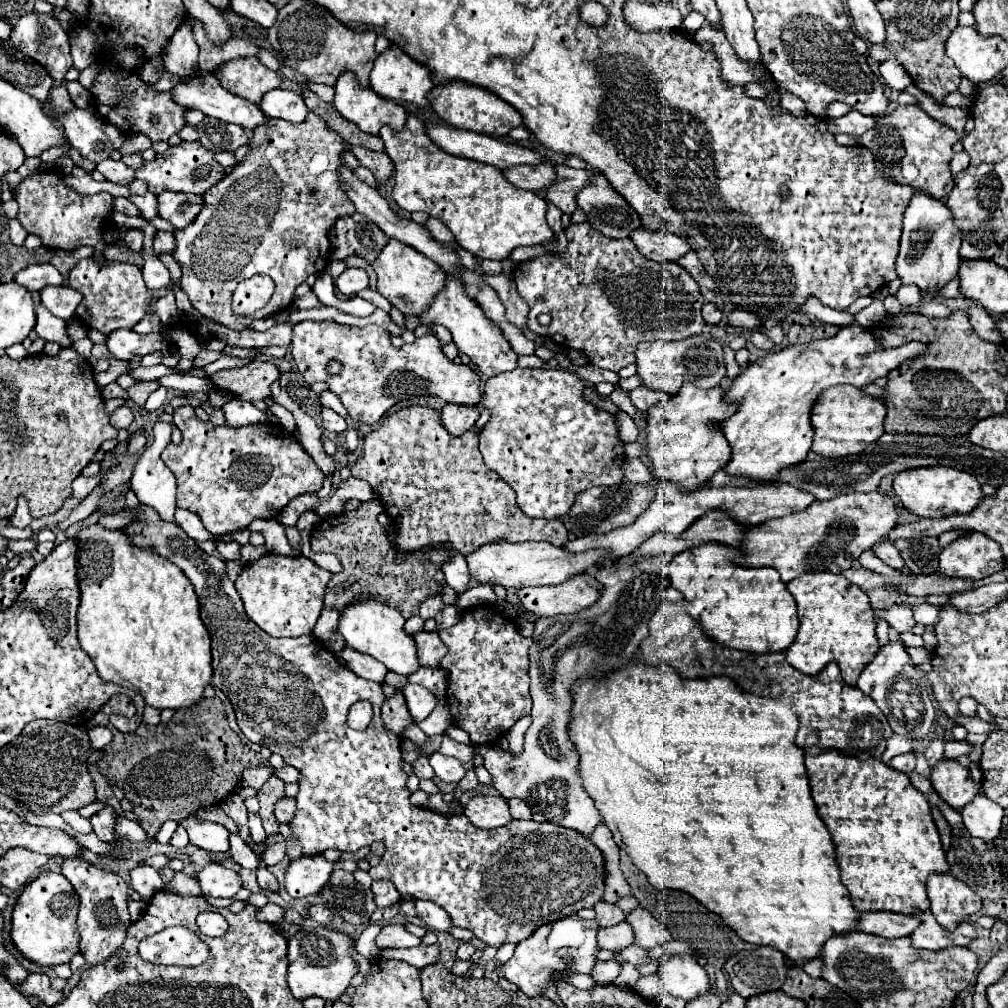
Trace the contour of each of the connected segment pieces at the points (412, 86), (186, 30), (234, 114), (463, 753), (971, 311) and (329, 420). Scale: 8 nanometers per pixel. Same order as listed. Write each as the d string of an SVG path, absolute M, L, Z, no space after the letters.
M390 46L374 62L370 72L370 86L378 96L388 100L430 106L426 94L434 84L428 68L418 68L410 56L404 56L404 52L400 52L396 46Z
M186 20L164 50L164 66L170 74L186 78L198 70L198 46L192 34L192 22Z
M202 72L202 76L194 74L188 80L180 80L176 84L176 88L172 90L172 96L182 106L188 106L188 108L194 108L194 110L202 110L206 116L218 118L222 122L238 124L238 126L242 126L246 130L254 130L256 126L262 126L262 124L268 122L268 116L264 116L262 110L256 104L248 104L248 100L244 100L244 98L232 94L232 92L226 92L226 88L222 88L220 82L216 80L216 76L212 76L210 72Z
M442 734L440 752L446 754L446 756L452 756L452 758L456 758L456 760L460 760L460 764L462 764L466 770L474 768L474 748L472 748L472 746L454 742L450 736Z
M970 302L970 306L968 306L966 312L968 312L968 318L970 318L972 328L976 330L976 334L978 334L980 338L984 338L984 340L988 340L988 342L994 342L994 344L1004 344L1002 334L994 330L996 320L994 320L980 304Z
M322 408L322 424L326 430L334 432L334 434L344 434L346 432L346 420L342 416L338 416L334 410L330 408Z

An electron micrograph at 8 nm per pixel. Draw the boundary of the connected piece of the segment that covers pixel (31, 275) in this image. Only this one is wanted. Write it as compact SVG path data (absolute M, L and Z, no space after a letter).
M32 264L24 268L24 272L16 274L16 282L30 292L40 292L44 286L62 284L64 278L52 264Z

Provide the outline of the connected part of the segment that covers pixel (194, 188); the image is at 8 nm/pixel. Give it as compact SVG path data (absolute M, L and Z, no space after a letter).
M182 142L180 146L170 146L164 154L158 154L154 162L146 162L144 168L136 170L136 176L144 180L148 190L156 196L164 190L204 194L208 188L222 180L224 168L214 160L214 152L204 148L200 142Z

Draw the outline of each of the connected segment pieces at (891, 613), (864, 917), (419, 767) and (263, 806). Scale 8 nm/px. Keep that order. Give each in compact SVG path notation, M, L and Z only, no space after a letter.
M890 606L884 610L876 610L876 618L888 622L890 628L894 628L896 632L910 632L914 628L914 620L912 620L912 610L910 606Z
M862 912L858 920L858 930L882 938L910 936L918 926L920 926L918 918L892 912Z
M418 758L412 762L412 768L414 768L414 774L418 778L434 778L434 770L432 766L428 764L428 758Z
M270 776L268 782L266 782L266 784L258 790L258 794L256 794L256 798L258 798L258 802L260 802L258 814L260 814L260 818L262 818L266 836L278 834L278 820L274 818L272 808L274 808L274 802L284 796L282 790L284 790L284 782L278 780L276 776Z

